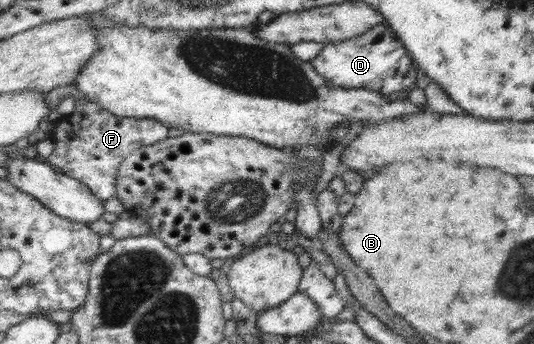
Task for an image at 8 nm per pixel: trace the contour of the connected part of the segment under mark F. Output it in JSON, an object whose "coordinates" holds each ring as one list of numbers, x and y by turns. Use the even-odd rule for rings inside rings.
{"coordinates":[[89,100,75,105,71,114,60,117,52,134,54,149,48,157,56,169,86,183,101,199,117,193,117,174,121,163,134,151,159,143,169,137,169,126,153,118,131,118,115,115,101,104]]}

